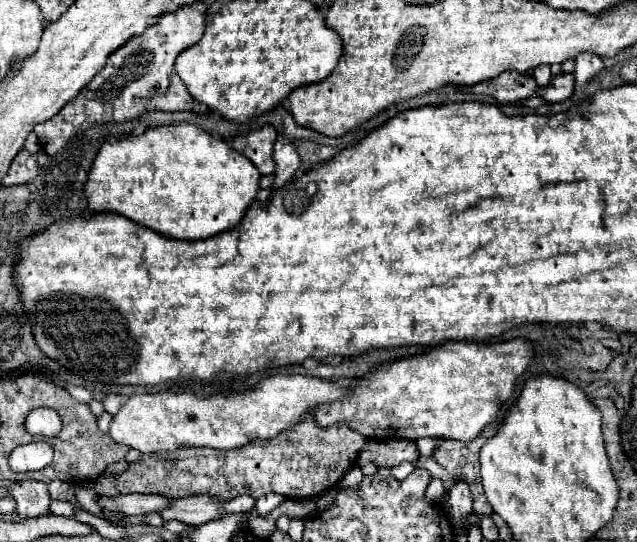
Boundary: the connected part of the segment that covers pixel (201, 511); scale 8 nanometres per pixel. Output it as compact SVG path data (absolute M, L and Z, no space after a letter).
M185 496L185 498L173 500L165 510L159 512L159 516L163 520L179 520L191 526L201 526L225 514L249 512L253 504L255 500L249 496L237 496L229 502L213 502L213 498L205 498L205 496Z

